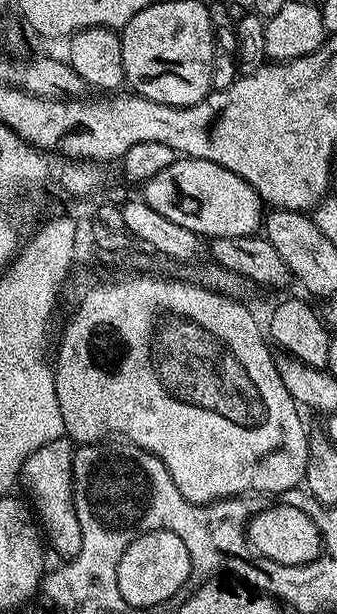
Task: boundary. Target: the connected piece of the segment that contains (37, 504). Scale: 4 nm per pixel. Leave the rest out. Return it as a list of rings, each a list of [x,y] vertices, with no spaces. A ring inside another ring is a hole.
[[[64,437],[47,442],[27,458],[21,467],[20,485],[28,491],[29,504],[35,513],[41,530],[48,535],[48,545],[61,560],[69,561],[77,557],[82,545],[82,533],[78,525],[77,513],[73,507],[72,465],[74,449]]]

